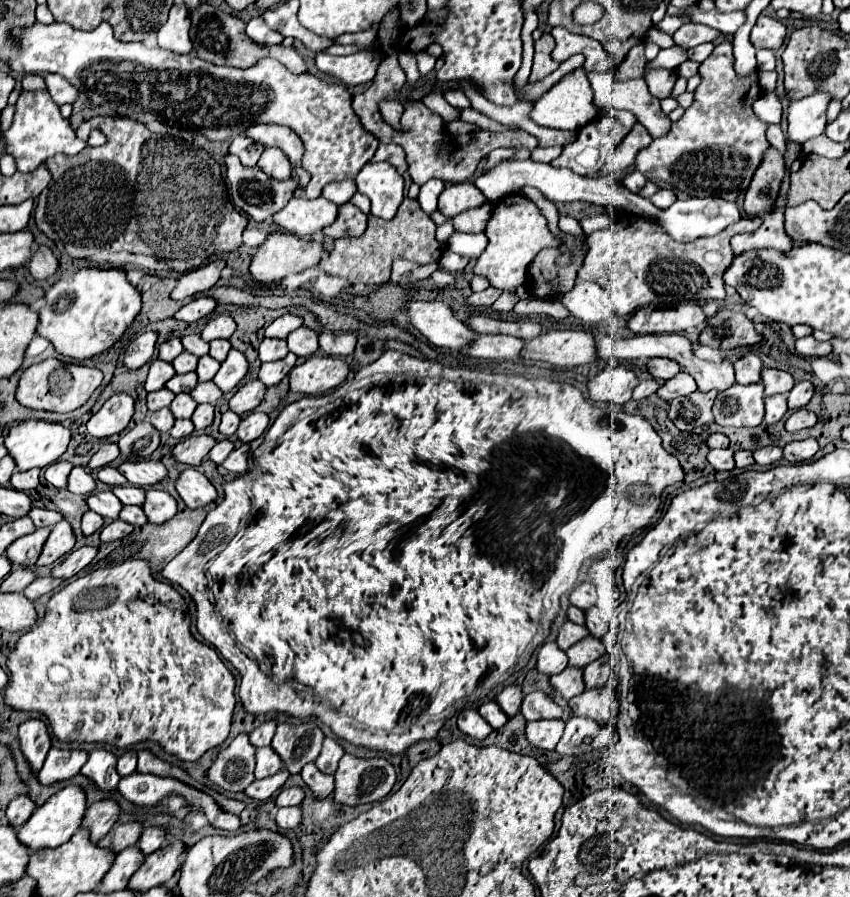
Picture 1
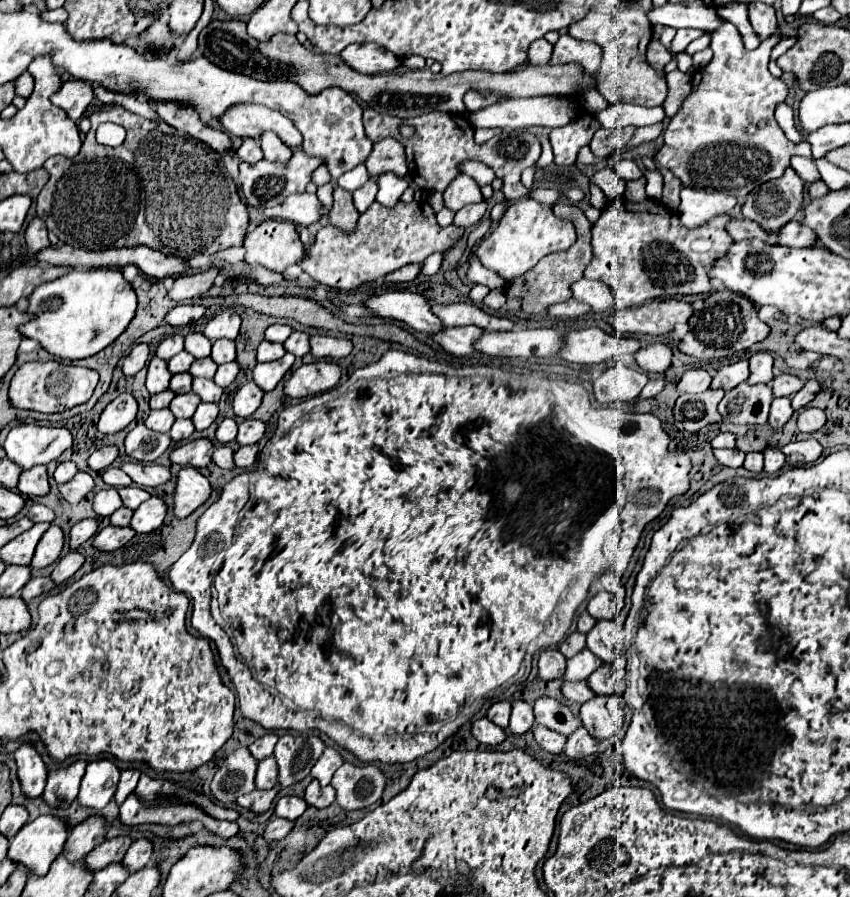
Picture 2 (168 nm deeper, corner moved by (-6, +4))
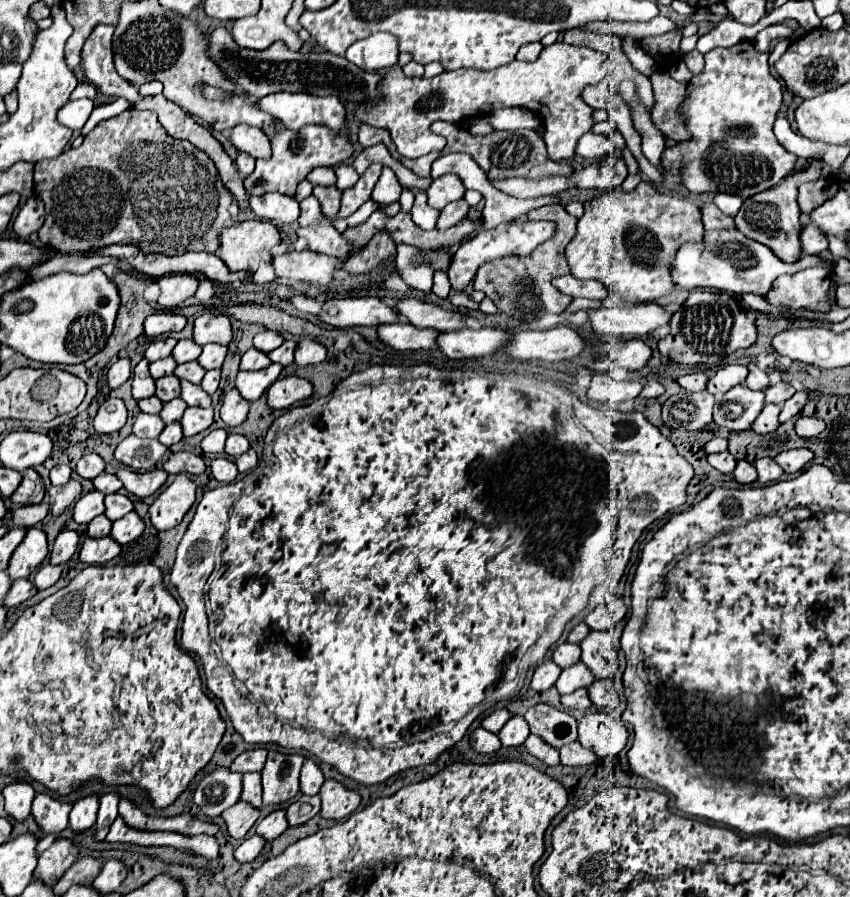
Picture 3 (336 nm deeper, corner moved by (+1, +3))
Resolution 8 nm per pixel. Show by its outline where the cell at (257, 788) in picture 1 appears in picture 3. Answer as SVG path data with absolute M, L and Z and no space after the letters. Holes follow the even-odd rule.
M240 800L234 806L230 806L228 810L224 810L222 818L228 824L228 834L232 838L244 838L246 832L254 826L254 822L258 820L260 810L254 808L252 804Z

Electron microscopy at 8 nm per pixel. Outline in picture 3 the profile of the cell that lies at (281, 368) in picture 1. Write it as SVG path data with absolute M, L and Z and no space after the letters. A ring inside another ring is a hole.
M270 364L268 368L260 370L260 372L244 372L242 370L242 372L238 372L236 388L240 390L240 394L246 400L254 402L268 390L268 386L272 386L276 382L280 372L282 372L280 364Z

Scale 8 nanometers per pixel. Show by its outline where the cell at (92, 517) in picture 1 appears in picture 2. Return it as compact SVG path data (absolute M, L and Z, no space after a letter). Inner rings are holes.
M83 519L83 521L75 523L69 533L69 547L77 549L87 539L91 539L95 535L95 531L97 531L97 519Z

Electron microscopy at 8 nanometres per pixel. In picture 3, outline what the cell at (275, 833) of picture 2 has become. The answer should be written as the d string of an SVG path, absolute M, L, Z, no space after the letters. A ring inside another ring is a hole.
M254 834L234 850L234 856L238 862L252 862L262 852L264 846L266 846L266 838L260 834Z

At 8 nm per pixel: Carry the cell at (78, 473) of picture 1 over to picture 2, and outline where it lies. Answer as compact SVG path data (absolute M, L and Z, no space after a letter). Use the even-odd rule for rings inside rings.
M79 471L69 483L59 485L59 491L67 503L79 503L81 499L85 499L93 491L93 485L95 485L93 477L89 473Z

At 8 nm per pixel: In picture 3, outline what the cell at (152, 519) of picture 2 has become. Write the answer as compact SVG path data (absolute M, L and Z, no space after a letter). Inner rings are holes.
M130 512L124 518L114 522L110 536L116 538L116 542L120 542L124 546L124 544L136 540L142 532L144 532L144 520L138 516L138 512Z

